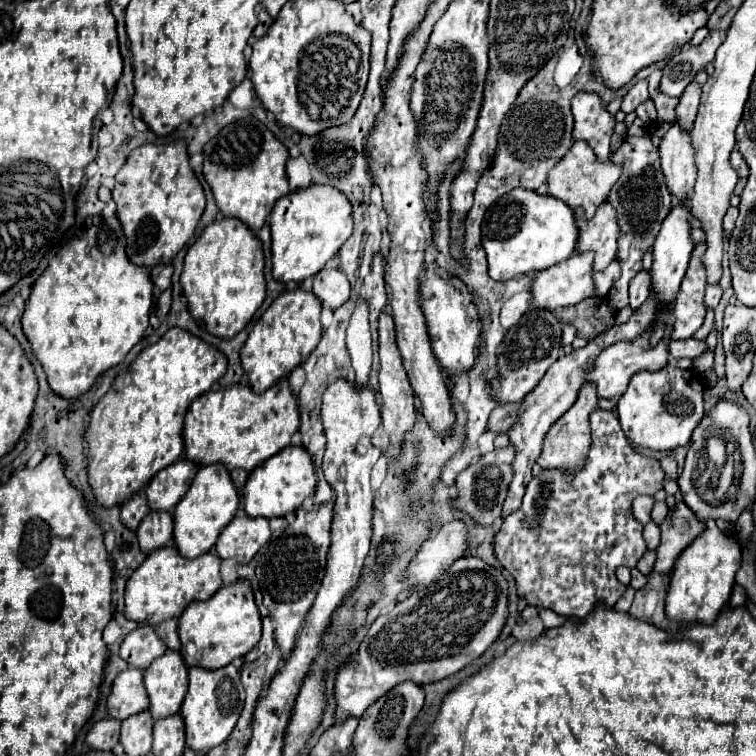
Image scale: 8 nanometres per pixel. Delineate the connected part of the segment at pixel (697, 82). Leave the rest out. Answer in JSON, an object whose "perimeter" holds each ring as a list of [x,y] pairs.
{"perimeter":[[[701,70],[679,98],[677,120],[687,130],[691,130],[691,126],[693,126],[693,120],[695,120],[695,114],[697,114],[697,108],[699,108],[699,94],[701,94],[703,82],[707,82],[707,78],[709,78],[707,70]]]}

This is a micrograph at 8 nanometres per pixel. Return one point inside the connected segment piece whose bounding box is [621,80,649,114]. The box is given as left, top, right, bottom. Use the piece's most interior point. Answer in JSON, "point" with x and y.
{"point":[637,94]}

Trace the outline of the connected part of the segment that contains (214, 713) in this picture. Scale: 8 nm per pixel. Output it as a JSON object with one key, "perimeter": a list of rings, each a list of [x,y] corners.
{"perimeter":[[[227,664],[219,670],[199,670],[197,666],[189,668],[189,692],[181,706],[181,714],[185,718],[187,746],[191,746],[199,754],[205,754],[213,746],[223,744],[243,710],[243,700],[245,692],[241,686],[241,674],[233,664]]]}

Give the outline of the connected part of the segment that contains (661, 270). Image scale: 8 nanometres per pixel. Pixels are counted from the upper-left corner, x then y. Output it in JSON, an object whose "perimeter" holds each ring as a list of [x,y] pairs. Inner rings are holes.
{"perimeter":[[[689,202],[687,206],[679,206],[675,204],[669,212],[669,216],[663,220],[663,226],[659,230],[659,236],[655,238],[653,244],[653,290],[659,294],[659,298],[663,298],[665,304],[669,304],[677,292],[679,292],[679,284],[683,280],[683,274],[687,270],[687,262],[691,258],[691,252],[695,248],[693,240],[691,240],[691,210],[689,210]]]}

